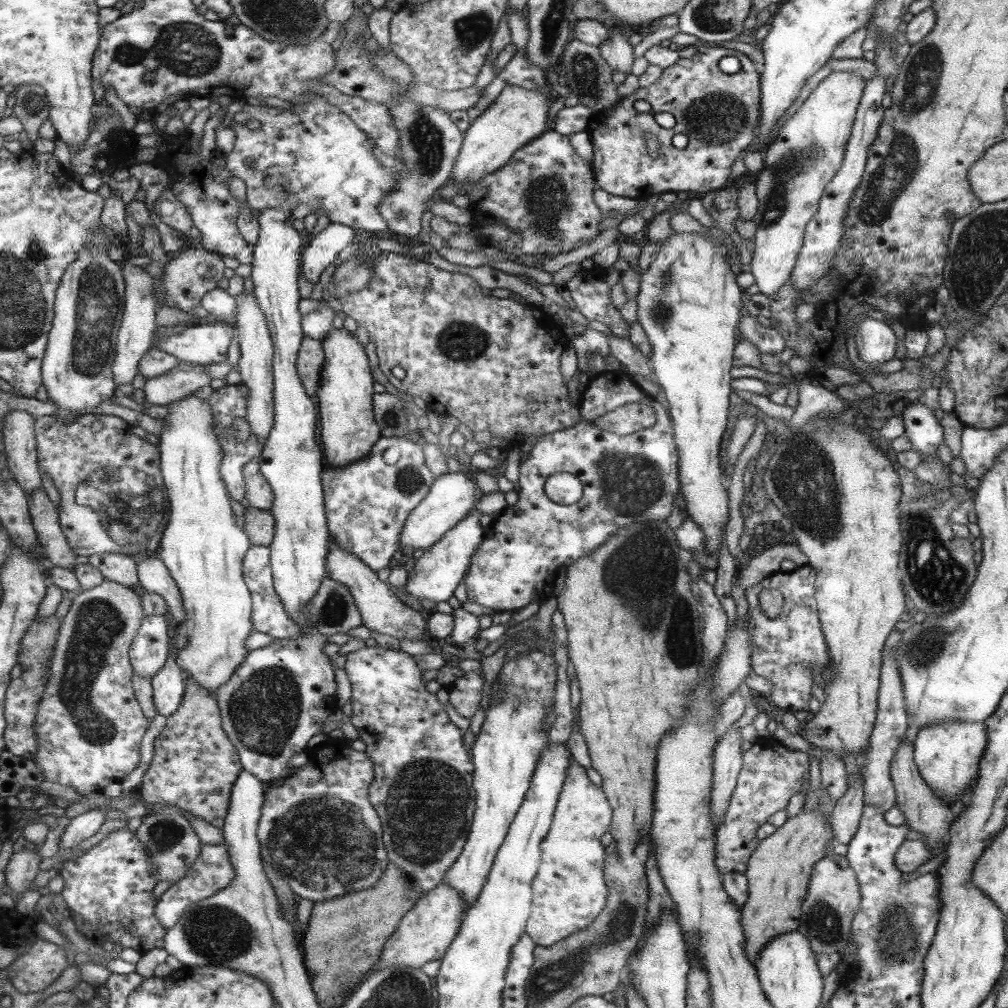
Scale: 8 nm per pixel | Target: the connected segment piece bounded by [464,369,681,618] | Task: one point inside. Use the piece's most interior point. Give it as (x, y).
(633, 478)

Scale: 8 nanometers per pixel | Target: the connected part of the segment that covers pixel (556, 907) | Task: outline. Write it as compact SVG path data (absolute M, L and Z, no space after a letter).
M572 758L572 767L569 769L564 790L557 804L557 810L553 814L553 825L549 835L541 844L541 866L537 875L533 878L533 910L525 926L525 934L540 946L549 947L572 935L574 932L584 930L593 923L593 920L601 914L606 904L609 890L604 884L604 846L600 844L600 836L610 830L613 824L611 804L606 802L604 792L599 786L594 786L588 780L586 770Z

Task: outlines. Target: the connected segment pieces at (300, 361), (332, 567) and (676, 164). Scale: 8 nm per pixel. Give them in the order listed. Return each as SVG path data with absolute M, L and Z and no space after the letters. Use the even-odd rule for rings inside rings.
M307 336L301 343L301 351L297 359L298 376L305 385L306 392L316 401L317 392L321 388L325 366L325 350L323 342Z
M330 540L328 556L328 575L332 580L350 588L355 604L361 614L362 624L371 631L386 634L399 640L399 638L418 638L426 641L428 635L428 622L420 611L412 609L400 601L390 590L390 585L380 579L378 575L363 561L350 551L340 547L336 541Z
M717 44L700 46L691 58L679 58L672 66L666 67L661 76L653 84L639 88L636 92L624 96L611 109L599 114L593 113L587 126L587 132L592 141L592 168L596 182L602 190L614 196L626 198L648 198L665 192L711 192L722 189L728 182L732 164L736 158L750 146L752 138L756 138L758 123L761 122L760 76L750 62L750 58L739 51L720 47ZM724 56L740 56L741 68L735 74L726 74L718 66ZM636 100L646 100L650 104L648 113L640 113L634 109ZM670 112L676 119L676 125L671 129L660 127L654 120L654 114ZM646 133L658 137L660 154L654 158L648 151ZM674 134L686 134L688 144L684 149L672 145Z

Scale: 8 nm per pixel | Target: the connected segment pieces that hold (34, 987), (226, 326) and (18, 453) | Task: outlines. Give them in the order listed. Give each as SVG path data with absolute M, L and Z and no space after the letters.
M37 937L32 948L15 958L9 967L10 978L22 994L50 988L70 967L70 958L62 946Z
M231 323L196 324L183 332L169 332L159 338L155 352L203 366L226 362L230 339L234 335L235 326Z
M18 408L6 418L5 426L4 442L9 466L29 498L45 488L39 456L37 422L37 416Z

